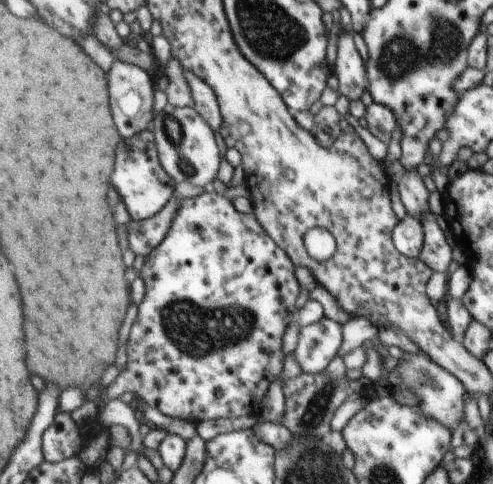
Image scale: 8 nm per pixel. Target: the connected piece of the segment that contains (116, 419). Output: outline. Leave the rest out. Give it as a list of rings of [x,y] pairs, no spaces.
[[[120,397],[109,400],[104,409],[98,410],[100,420],[105,426],[122,424],[128,428],[131,436],[131,447],[136,452],[141,452],[146,448],[144,438],[139,433],[140,424],[136,420],[135,406],[126,404]]]

